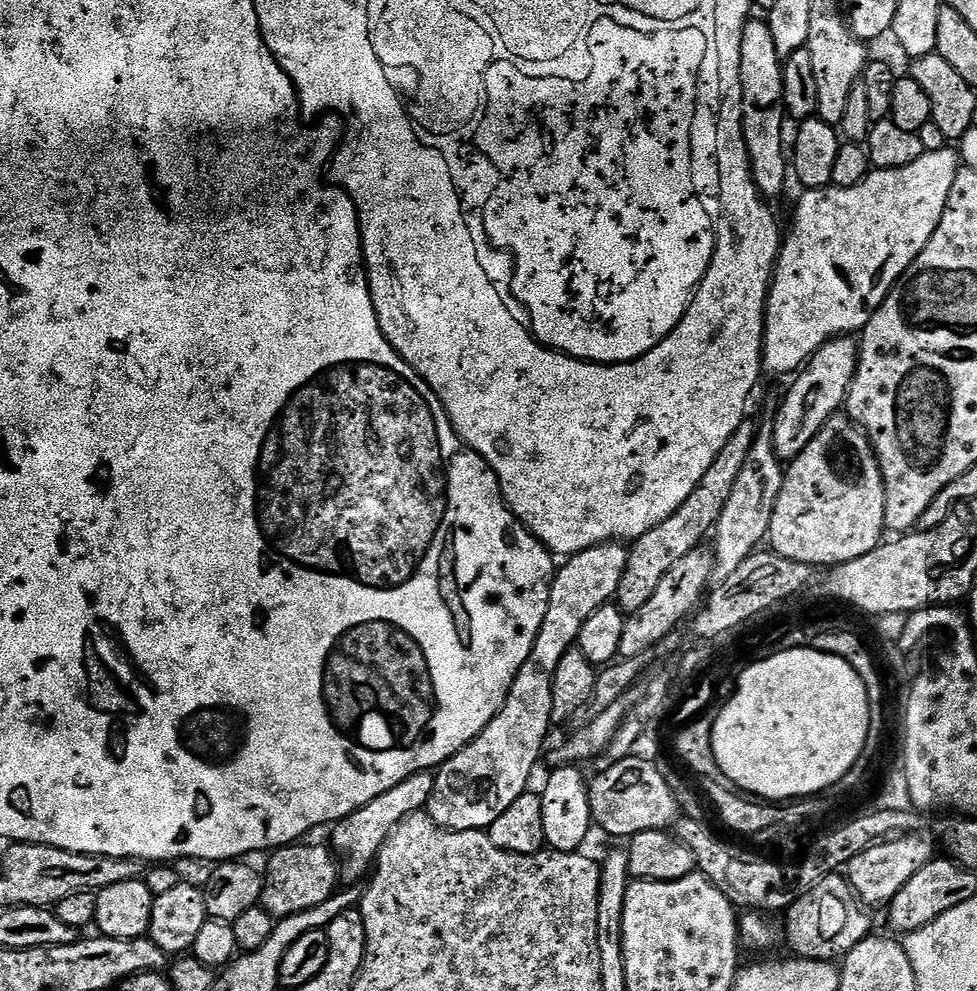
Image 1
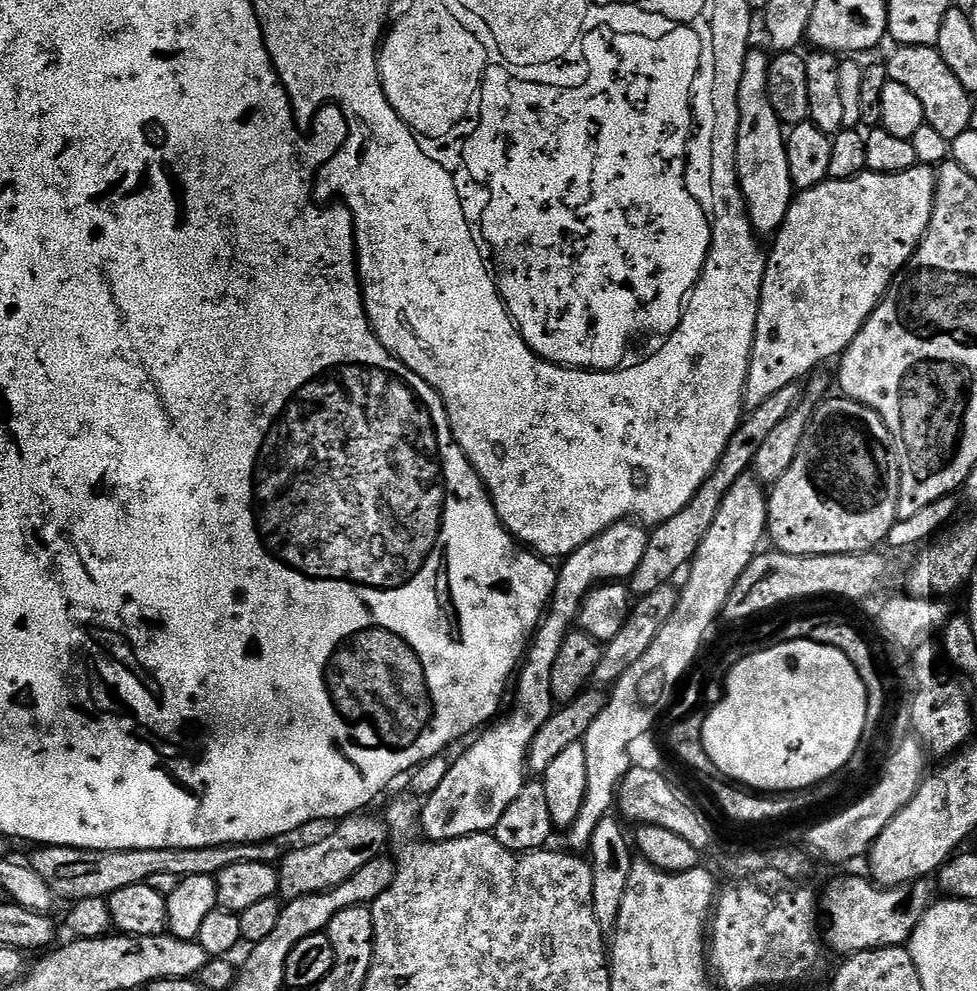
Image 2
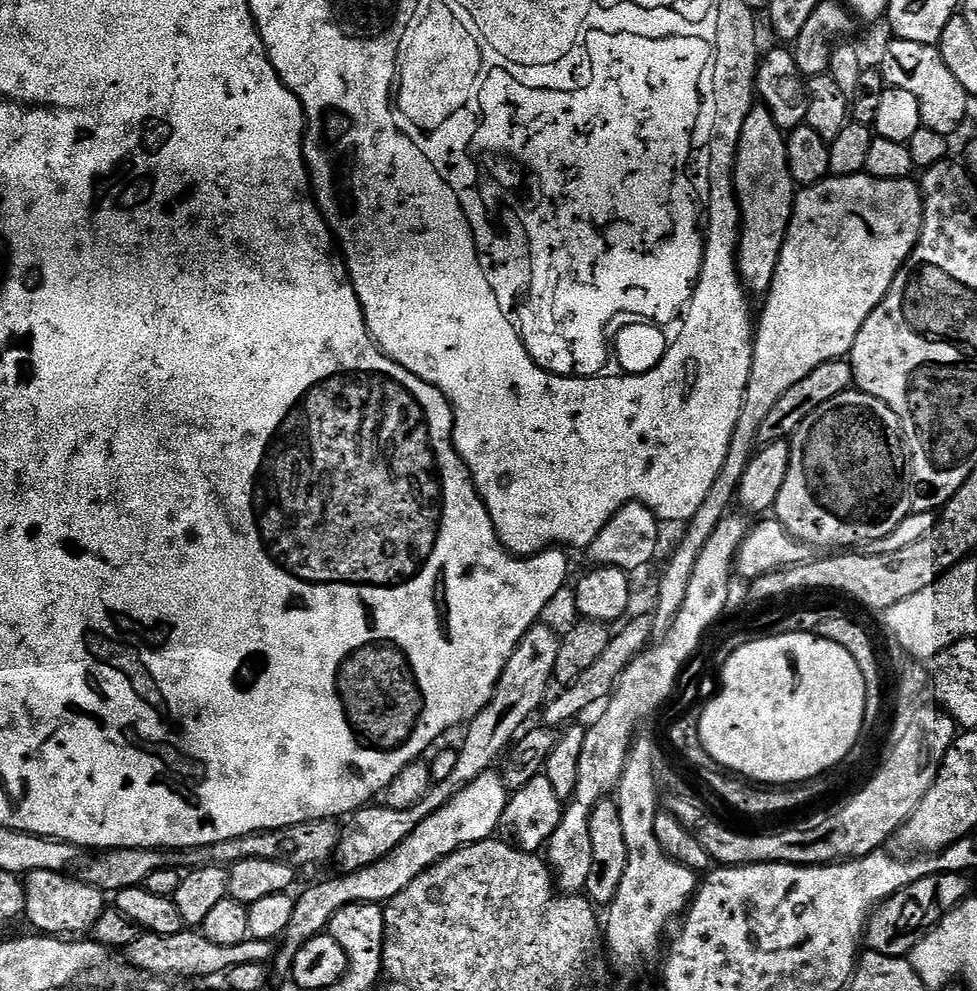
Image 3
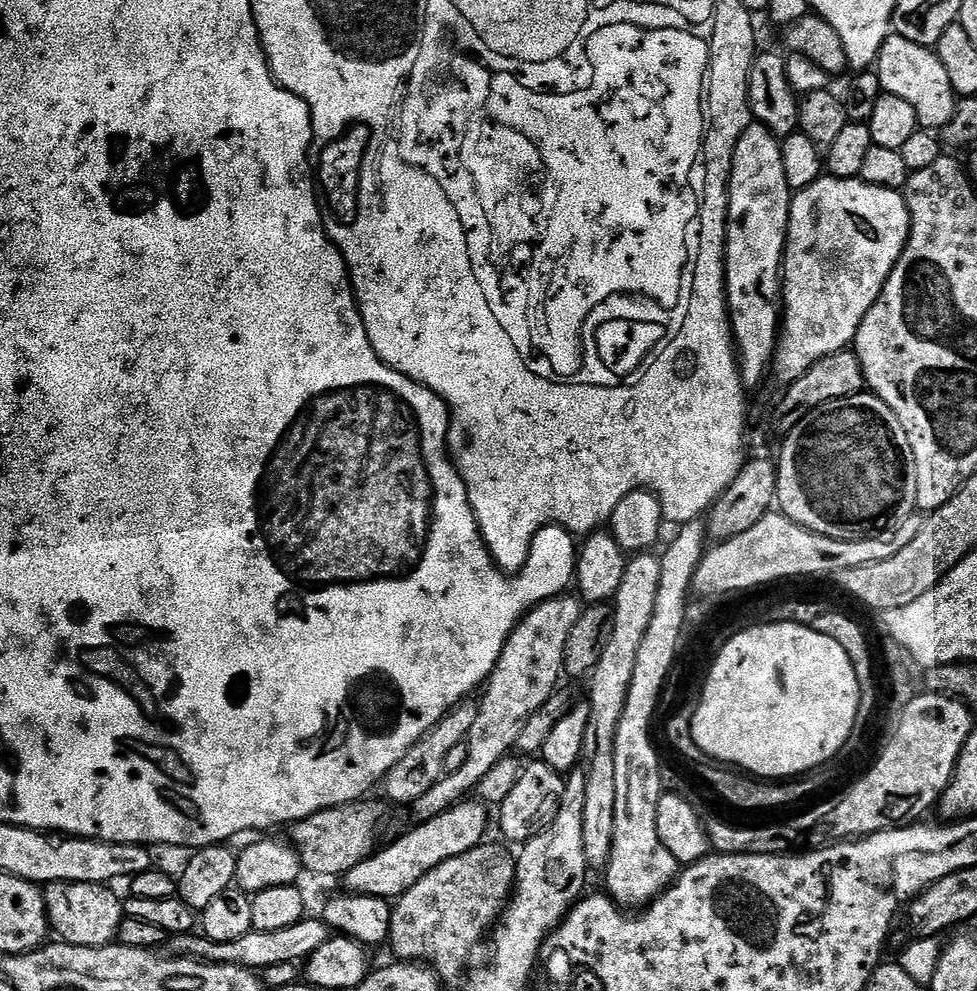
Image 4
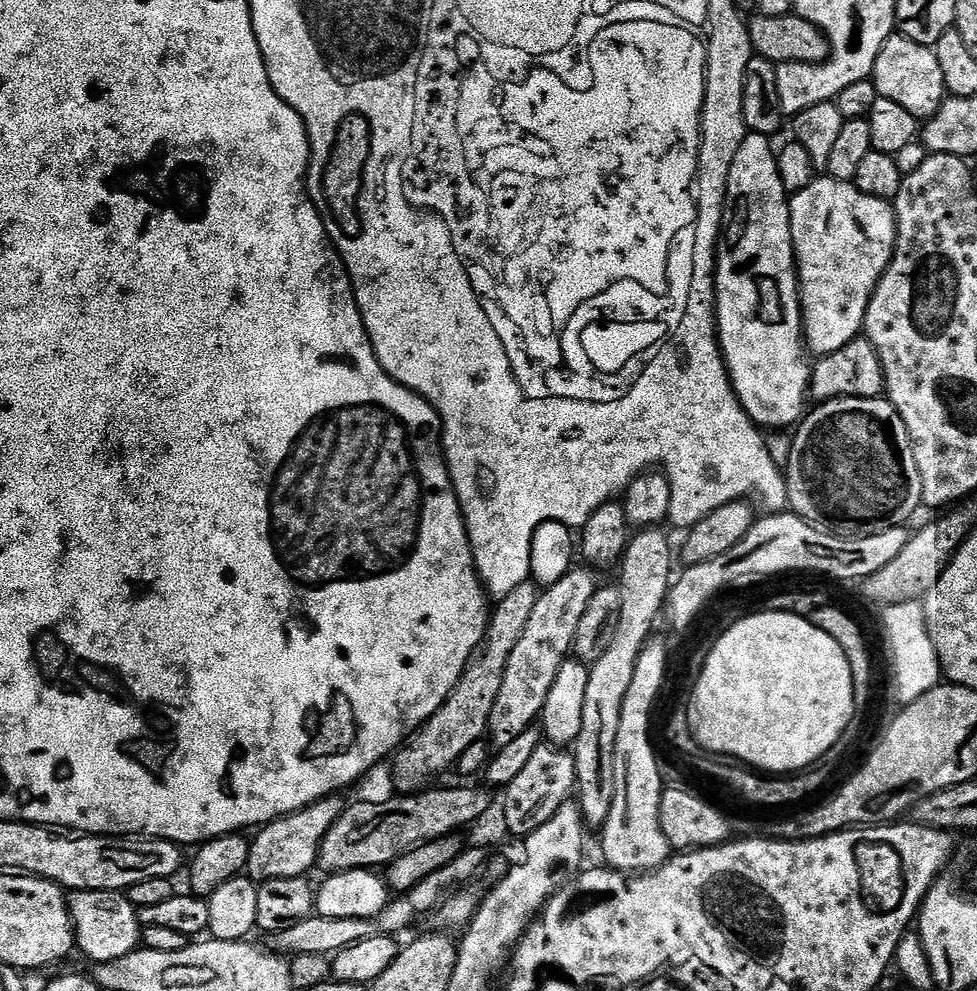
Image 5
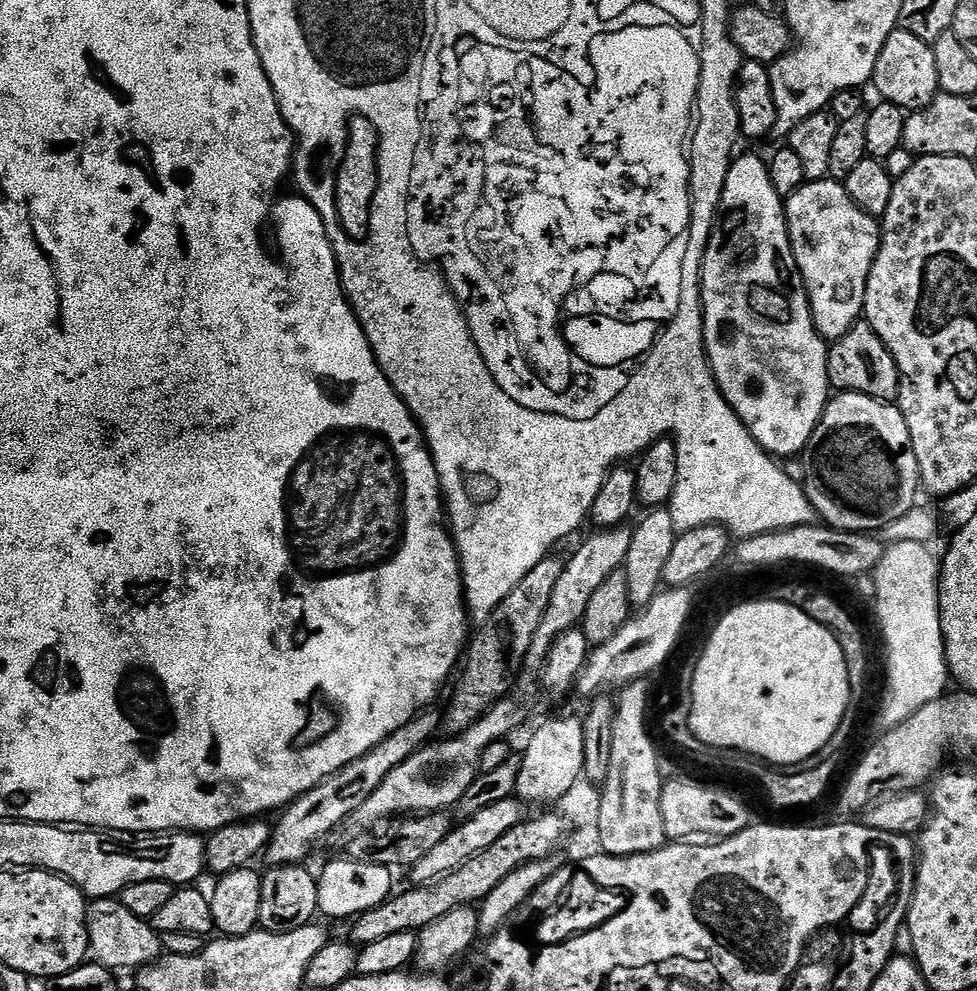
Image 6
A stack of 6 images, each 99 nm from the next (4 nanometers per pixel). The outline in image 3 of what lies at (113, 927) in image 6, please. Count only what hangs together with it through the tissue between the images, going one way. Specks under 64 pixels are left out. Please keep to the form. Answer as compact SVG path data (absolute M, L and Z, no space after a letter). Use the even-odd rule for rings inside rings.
M34 870L23 877L24 916L35 931L49 936L84 934L98 922L106 907L105 893L83 879L67 880L64 872Z

